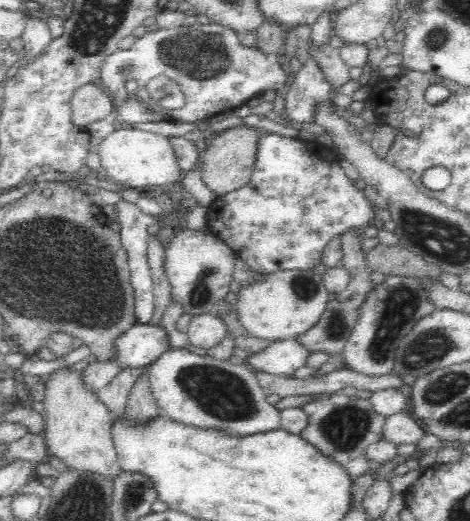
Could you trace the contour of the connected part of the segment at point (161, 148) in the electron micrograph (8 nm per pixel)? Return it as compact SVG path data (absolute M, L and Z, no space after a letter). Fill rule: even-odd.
M136 128L117 129L100 143L99 152L101 169L108 179L129 189L147 185L176 188L182 179L182 168L173 141L158 133Z

